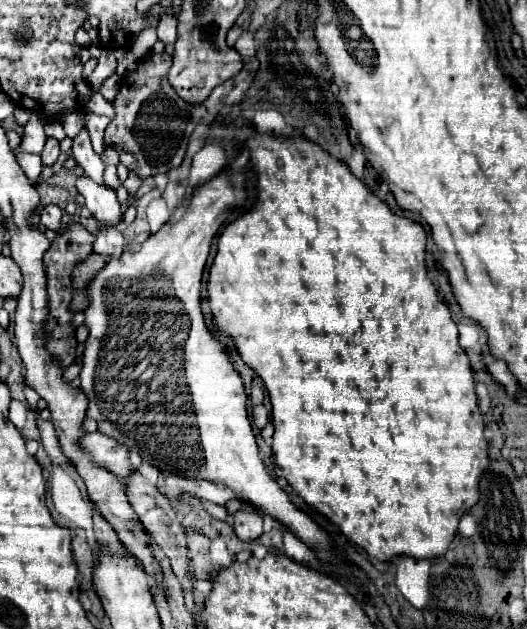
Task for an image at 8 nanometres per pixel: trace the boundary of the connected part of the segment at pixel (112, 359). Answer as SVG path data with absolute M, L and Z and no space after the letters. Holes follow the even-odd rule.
M226 173L214 175L210 181L200 183L184 201L178 205L164 227L150 235L148 241L142 243L138 253L132 253L126 247L124 255L118 259L108 259L106 267L94 277L86 295L90 305L86 307L86 325L90 329L86 351L84 351L84 367L80 373L80 387L88 395L88 417L98 421L98 431L110 435L120 441L130 451L136 451L142 461L156 465L160 469L182 471L184 477L190 479L206 479L224 483L234 493L244 493L250 501L262 507L264 513L276 517L284 525L288 525L316 555L322 563L334 571L352 591L362 593L362 583L340 563L336 563L336 553L330 545L330 537L322 531L306 513L296 509L288 501L288 495L276 479L270 477L266 471L260 455L252 425L248 421L246 411L246 393L242 379L234 365L228 359L228 349L220 343L214 335L210 335L202 307L200 307L200 285L202 273L208 259L208 251L212 245L214 235L218 233L220 225L226 219L226 213L246 201L246 185L244 175L234 173L228 181ZM158 281L168 281L174 289L176 297L170 297ZM120 325L128 325L128 329L140 331L118 331Z

